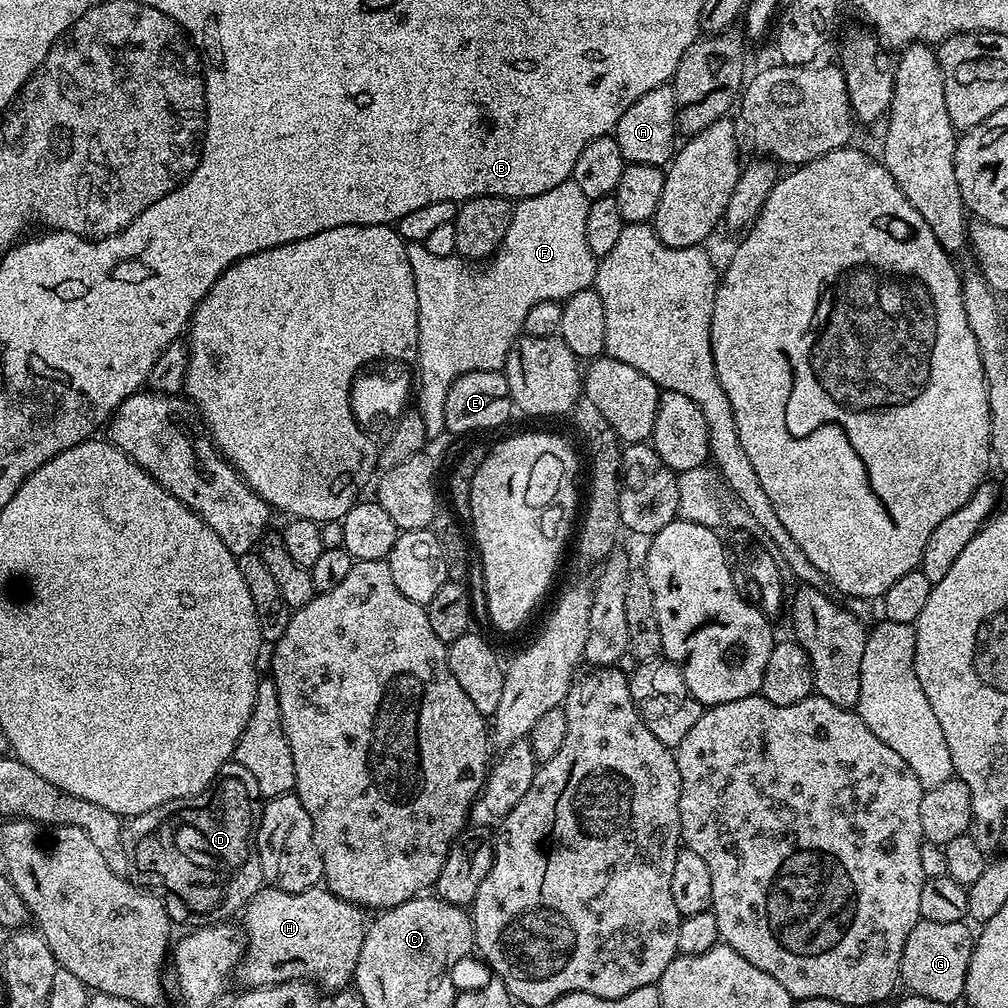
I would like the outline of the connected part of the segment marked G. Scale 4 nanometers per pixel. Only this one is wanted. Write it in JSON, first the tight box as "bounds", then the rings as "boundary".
{"bounds":[900,920,974,1006],"boundary":[[[921,920],[916,923],[914,930],[910,930],[910,938],[906,938],[906,946],[902,950],[902,962],[900,963],[900,979],[903,987],[908,987],[907,991],[913,996],[925,996],[934,1002],[946,1002],[950,1006],[955,1005],[955,1000],[959,1001],[964,995],[964,987],[966,986],[966,970],[970,966],[970,958],[972,957],[972,945],[974,943],[974,932],[967,928],[964,920],[958,922],[930,922],[929,920]]]}

